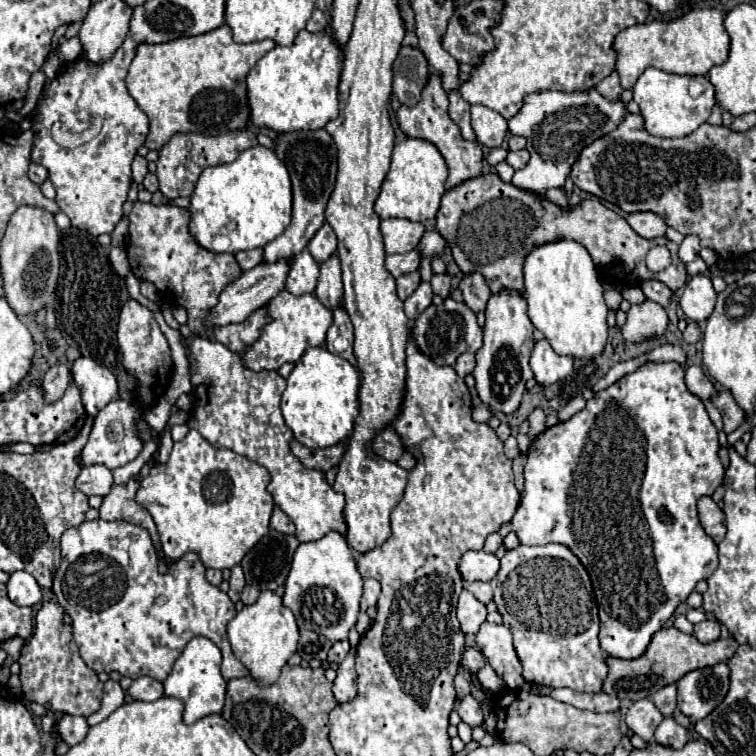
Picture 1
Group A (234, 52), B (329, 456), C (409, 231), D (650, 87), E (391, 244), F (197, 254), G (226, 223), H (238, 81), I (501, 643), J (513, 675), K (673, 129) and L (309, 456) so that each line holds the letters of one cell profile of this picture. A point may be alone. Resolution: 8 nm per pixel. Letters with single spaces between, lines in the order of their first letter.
A H
B L
C E
D K
F
G
I J

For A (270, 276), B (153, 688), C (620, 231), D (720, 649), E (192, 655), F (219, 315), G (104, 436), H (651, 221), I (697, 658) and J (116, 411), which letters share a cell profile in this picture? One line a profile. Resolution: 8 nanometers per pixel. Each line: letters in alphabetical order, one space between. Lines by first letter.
A F
B
C
D I
E
G J
H

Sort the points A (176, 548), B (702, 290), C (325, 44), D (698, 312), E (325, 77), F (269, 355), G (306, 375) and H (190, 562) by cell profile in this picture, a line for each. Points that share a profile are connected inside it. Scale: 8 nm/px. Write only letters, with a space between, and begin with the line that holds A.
A
B D
C E
F
G
H

